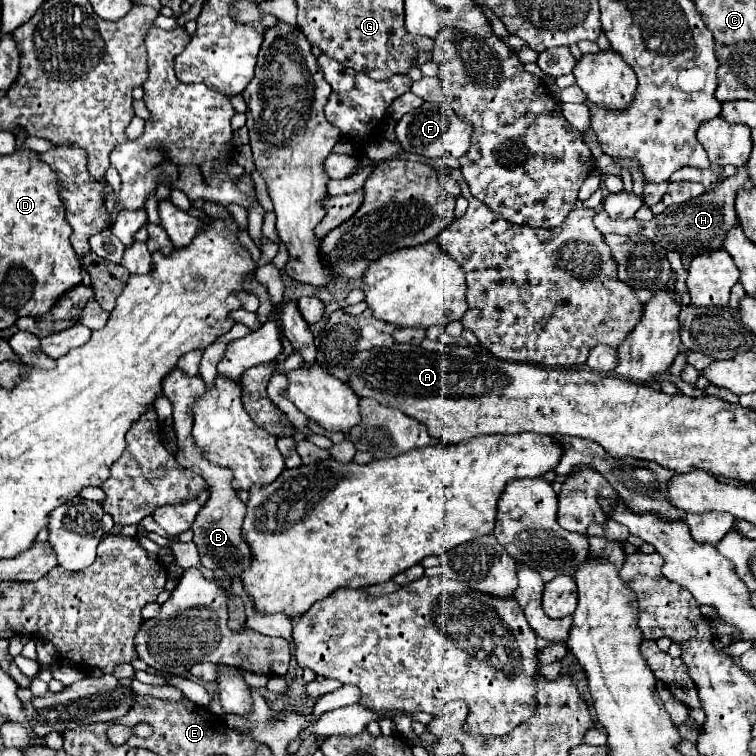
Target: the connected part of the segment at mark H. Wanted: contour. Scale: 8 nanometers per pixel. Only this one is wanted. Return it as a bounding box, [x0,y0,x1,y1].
[594,165,752,263]

